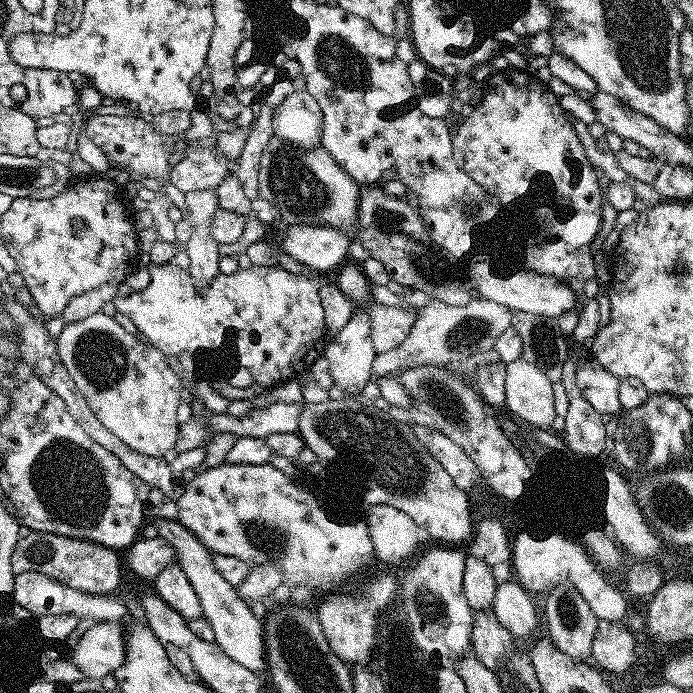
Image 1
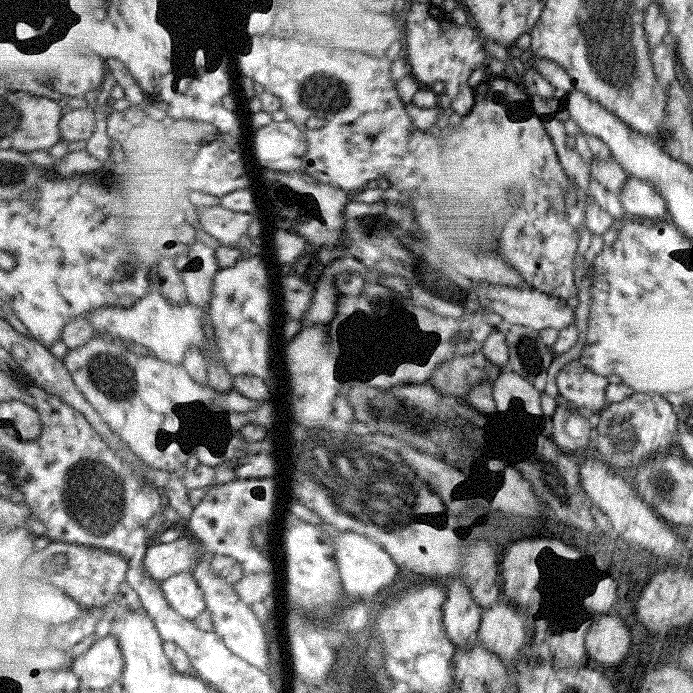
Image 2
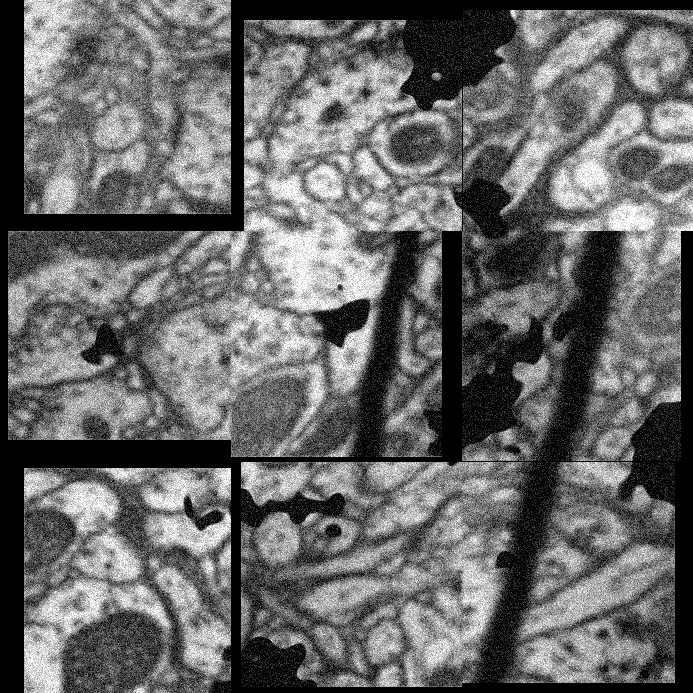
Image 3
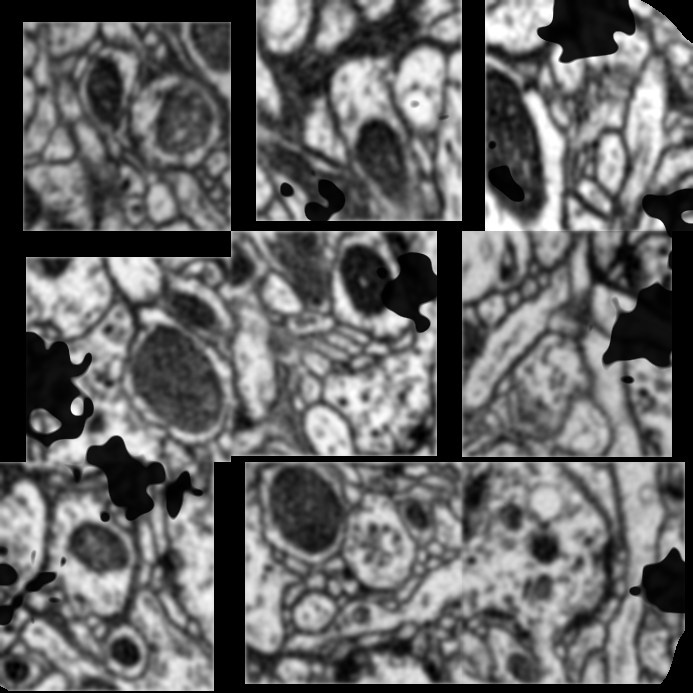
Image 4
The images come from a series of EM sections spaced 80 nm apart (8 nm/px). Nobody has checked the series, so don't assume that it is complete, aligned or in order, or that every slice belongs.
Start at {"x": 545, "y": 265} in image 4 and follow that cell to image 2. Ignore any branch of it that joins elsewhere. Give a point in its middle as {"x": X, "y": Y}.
{"x": 163, "y": 560}

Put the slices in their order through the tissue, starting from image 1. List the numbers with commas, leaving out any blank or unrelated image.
1, 2, 3, 4

